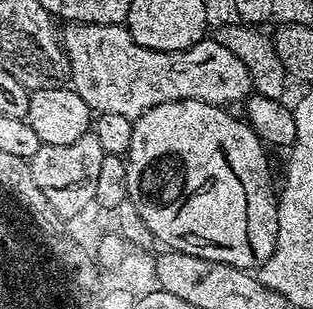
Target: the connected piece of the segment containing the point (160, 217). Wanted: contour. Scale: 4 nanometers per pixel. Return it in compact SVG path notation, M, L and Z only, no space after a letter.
M167 101L163 105L155 105L151 109L147 109L147 113L143 113L138 119L133 120L133 128L131 129L131 149L128 156L125 159L127 165L127 193L128 199L131 200L136 209L139 211L140 217L143 217L143 221L147 223L148 229L154 235L158 244L166 243L164 246L171 251L181 251L184 255L194 255L200 259L206 259L207 261L215 261L216 263L226 263L232 267L243 267L246 269L260 269L263 264L271 257L271 253L275 249L275 241L277 240L277 230L279 229L279 221L277 220L277 200L279 198L278 192L275 190L275 183L273 187L273 175L269 172L269 159L265 156L267 152L266 144L262 143L260 137L251 130L249 124L245 122L244 118L238 117L237 119L233 115L228 115L228 110L225 107L216 107L210 103L204 103L203 101Z

